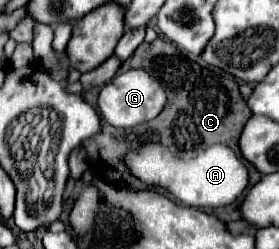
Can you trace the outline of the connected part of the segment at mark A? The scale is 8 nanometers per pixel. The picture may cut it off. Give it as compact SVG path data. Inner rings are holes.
M149 143L139 147L135 153L129 153L127 165L137 179L149 185L161 185L167 191L171 191L181 203L201 209L229 205L237 201L237 197L249 185L249 171L245 163L227 145L213 145L195 159L177 159L165 147Z

